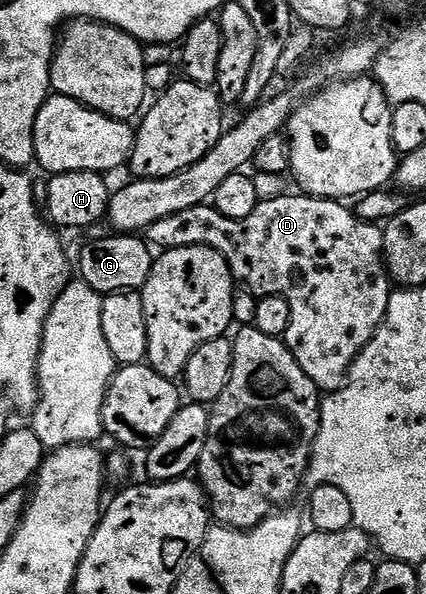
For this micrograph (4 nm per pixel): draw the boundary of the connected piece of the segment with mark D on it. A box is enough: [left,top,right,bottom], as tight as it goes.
[143,193,391,393]

